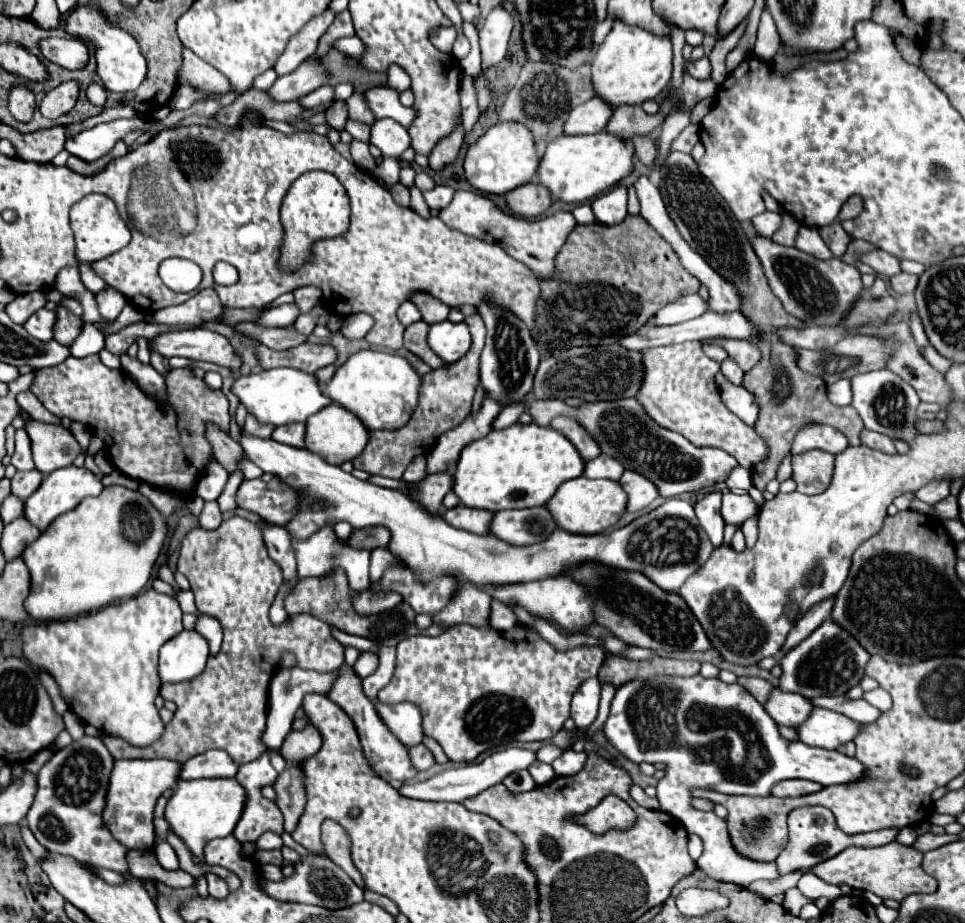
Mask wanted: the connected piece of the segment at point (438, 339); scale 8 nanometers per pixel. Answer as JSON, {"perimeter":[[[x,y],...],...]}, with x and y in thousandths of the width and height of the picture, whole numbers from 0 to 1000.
{"perimeter":[[[458,348],[458,350],[448,350],[444,359],[444,376],[462,393],[475,391],[483,380],[487,378],[487,361],[483,350],[468,350],[468,348]]]}

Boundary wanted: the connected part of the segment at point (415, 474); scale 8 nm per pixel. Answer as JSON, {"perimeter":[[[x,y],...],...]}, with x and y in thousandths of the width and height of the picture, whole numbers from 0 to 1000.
{"perimeter":[[[435,493],[435,495],[431,495],[429,499],[427,499],[427,504],[421,508],[421,512],[419,512],[419,521],[429,521],[429,519],[437,519],[437,515],[441,512],[441,495],[439,493]]]}

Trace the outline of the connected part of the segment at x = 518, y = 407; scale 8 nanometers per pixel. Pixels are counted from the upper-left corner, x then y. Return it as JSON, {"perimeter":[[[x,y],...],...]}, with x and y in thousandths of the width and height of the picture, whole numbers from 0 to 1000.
{"perimeter":[[[533,434],[533,437],[526,437],[520,447],[514,452],[514,458],[512,458],[512,465],[522,465],[526,460],[533,460],[537,456],[537,452],[545,445],[543,437],[541,434]]]}

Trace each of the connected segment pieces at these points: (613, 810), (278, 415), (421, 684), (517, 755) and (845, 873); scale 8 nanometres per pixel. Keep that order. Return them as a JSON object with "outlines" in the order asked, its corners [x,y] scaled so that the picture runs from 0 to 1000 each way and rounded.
{"outlines":[[[[637,861],[627,863],[618,874],[597,885],[597,892],[613,902],[628,902],[632,898],[649,900],[659,889],[655,876]]],[[[301,398],[278,400],[267,406],[251,406],[242,413],[240,426],[255,441],[255,445],[267,454],[267,458],[284,460],[284,463],[305,456],[317,456],[323,447],[344,437],[340,430],[334,428],[330,411],[325,406]]],[[[466,679],[460,686],[456,686],[454,690],[444,690],[444,688],[431,688],[431,690],[423,690],[419,694],[412,697],[410,701],[412,712],[410,712],[410,727],[406,738],[394,746],[392,751],[392,759],[406,764],[406,762],[417,762],[417,759],[427,759],[433,762],[437,768],[437,777],[439,777],[439,796],[452,801],[460,816],[464,818],[466,824],[491,824],[497,816],[502,816],[508,809],[516,809],[516,807],[524,807],[526,803],[564,803],[570,801],[572,796],[576,796],[584,781],[591,775],[591,759],[595,749],[607,738],[620,731],[620,725],[624,720],[626,714],[626,705],[622,701],[597,701],[593,705],[576,705],[570,697],[566,697],[560,686],[555,686],[549,679],[533,679],[533,684],[514,684],[514,681],[499,681],[499,679]]],[[[531,809],[531,811],[522,811],[522,814],[506,818],[499,827],[487,827],[487,829],[477,831],[477,833],[466,833],[466,835],[454,837],[454,840],[450,840],[444,846],[437,846],[437,848],[419,848],[415,853],[415,859],[421,861],[421,863],[441,866],[441,868],[481,868],[481,866],[491,863],[491,861],[495,861],[497,857],[502,857],[502,855],[506,855],[510,850],[520,848],[528,837],[533,837],[537,833],[547,833],[553,824],[558,824],[555,822],[555,814]]],[[[928,911],[914,918],[906,918],[906,920],[881,918],[873,922],[868,928],[862,928],[850,935],[848,939],[844,939],[841,946],[846,946],[858,957],[864,957],[864,959],[879,957],[883,963],[904,965],[914,974],[926,974],[926,976],[935,976],[939,970],[945,970],[945,967],[970,965],[970,952],[955,941],[955,924],[949,922],[947,918],[937,918]]]]}

